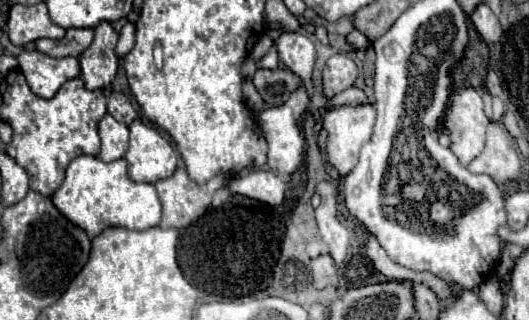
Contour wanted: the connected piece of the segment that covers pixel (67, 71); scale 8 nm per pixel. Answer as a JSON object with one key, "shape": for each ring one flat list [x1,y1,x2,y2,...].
{"shape":[[35,48,23,50,17,56,17,62,31,92,45,100,53,98,67,80,77,78,81,74,81,66,77,58,73,56,51,58]]}

